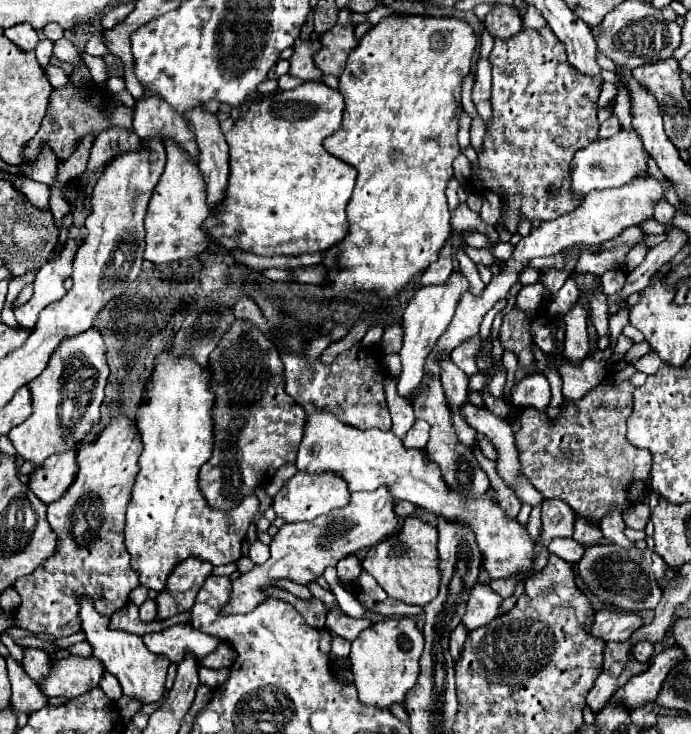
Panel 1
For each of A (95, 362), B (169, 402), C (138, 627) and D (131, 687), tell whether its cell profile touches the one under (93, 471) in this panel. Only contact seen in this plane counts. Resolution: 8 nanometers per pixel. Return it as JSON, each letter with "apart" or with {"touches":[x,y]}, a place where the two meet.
{"A":{"touches":[82,441]},"B":{"touches":[128,502]},"C":{"touches":[121,609]},"D":{"touches":[93,606]}}

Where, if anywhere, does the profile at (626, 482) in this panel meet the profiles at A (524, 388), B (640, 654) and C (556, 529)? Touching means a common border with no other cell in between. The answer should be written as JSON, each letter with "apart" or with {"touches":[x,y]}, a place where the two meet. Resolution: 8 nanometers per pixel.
{"A":{"touches":[534,408]},"B":"apart","C":{"touches":[565,502]}}

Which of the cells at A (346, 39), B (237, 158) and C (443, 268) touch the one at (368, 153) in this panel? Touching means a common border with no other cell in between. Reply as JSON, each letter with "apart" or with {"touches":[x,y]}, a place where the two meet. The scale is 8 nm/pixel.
{"A":{"touches":[346,59]},"B":{"touches":[342,161]},"C":{"touches":[432,262]}}

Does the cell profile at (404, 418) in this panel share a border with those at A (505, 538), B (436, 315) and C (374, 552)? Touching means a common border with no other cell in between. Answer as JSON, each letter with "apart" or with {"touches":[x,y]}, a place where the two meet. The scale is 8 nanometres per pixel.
{"A":{"touches":[396,434]},"B":{"touches":[398,392]},"C":"apart"}

